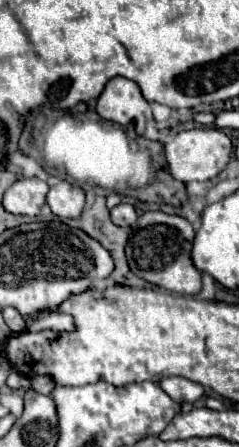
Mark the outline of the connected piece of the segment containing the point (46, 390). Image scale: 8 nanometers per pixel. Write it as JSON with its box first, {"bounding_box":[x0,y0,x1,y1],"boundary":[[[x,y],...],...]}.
{"bounding_box":[31,375,55,395],"boundary":[[[47,375],[37,376],[37,378],[35,378],[35,384],[31,384],[31,387],[38,393],[50,395],[55,387],[55,382]]]}

